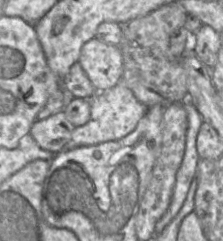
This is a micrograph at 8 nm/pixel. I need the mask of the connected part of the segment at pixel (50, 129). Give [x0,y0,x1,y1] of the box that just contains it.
[29,110,74,154]

